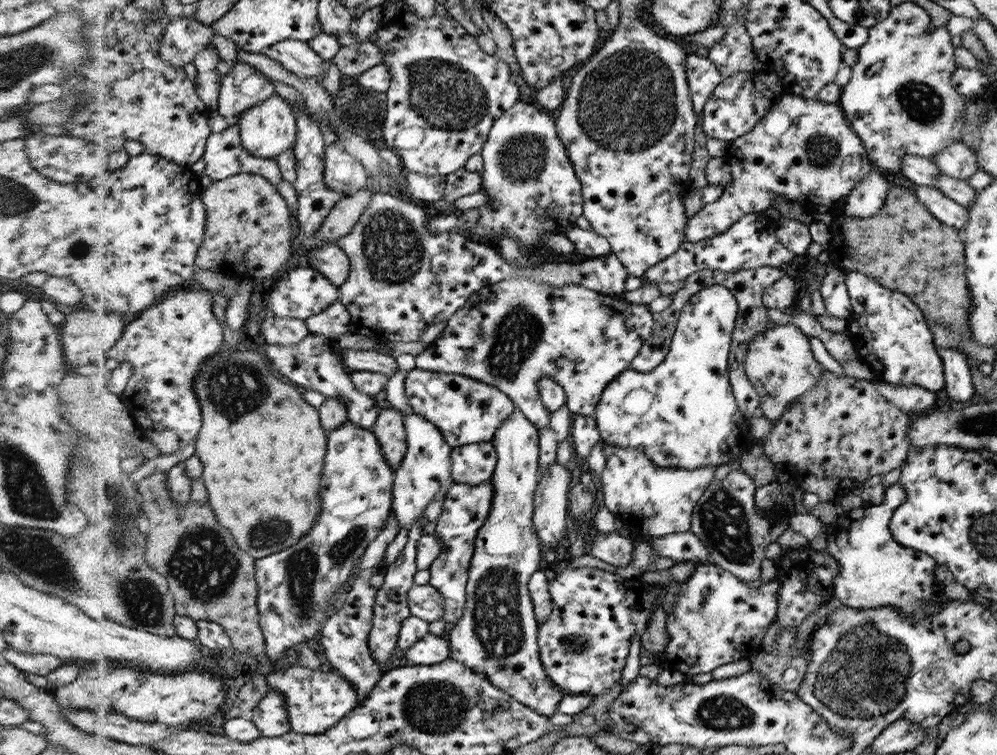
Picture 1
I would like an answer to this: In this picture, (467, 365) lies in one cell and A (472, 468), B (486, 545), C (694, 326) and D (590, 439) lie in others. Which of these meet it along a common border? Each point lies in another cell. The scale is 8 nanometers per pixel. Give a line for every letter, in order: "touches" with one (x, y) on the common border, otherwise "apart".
A: apart
B: touches (527, 418)
C: touches (606, 388)
D: touches (583, 414)

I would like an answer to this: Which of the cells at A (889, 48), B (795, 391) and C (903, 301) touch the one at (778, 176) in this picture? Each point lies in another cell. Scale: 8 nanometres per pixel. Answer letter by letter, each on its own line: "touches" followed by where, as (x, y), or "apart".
A: touches (871, 162)
B: apart
C: apart

